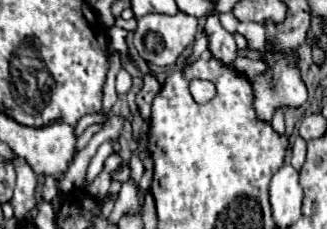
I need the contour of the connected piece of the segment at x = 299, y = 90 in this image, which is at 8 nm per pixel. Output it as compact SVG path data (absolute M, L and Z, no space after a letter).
M265 41L263 51L261 51L261 61L267 63L267 71L261 75L255 75L249 79L251 89L253 89L253 109L259 121L271 123L273 115L277 109L289 109L289 107L299 107L307 101L307 87L301 79L299 67L297 67L297 53L283 51L275 45L275 41Z

